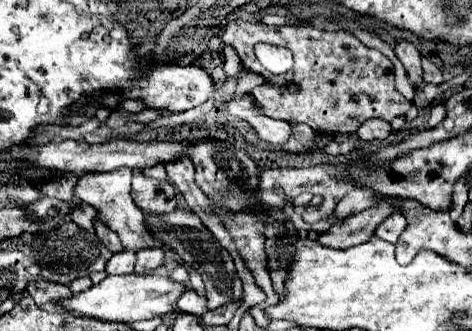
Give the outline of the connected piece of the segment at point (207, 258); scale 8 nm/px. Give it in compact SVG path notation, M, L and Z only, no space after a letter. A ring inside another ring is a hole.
M177 208L171 214L145 214L145 222L151 226L151 234L155 234L155 238L163 242L163 246L175 250L181 256L181 260L187 264L187 268L193 268L201 274L207 288L207 306L211 310L241 298L243 288L241 288L241 280L237 278L237 270L231 254L223 246L219 246L219 240L207 230L207 226L203 226L203 222L195 212Z

